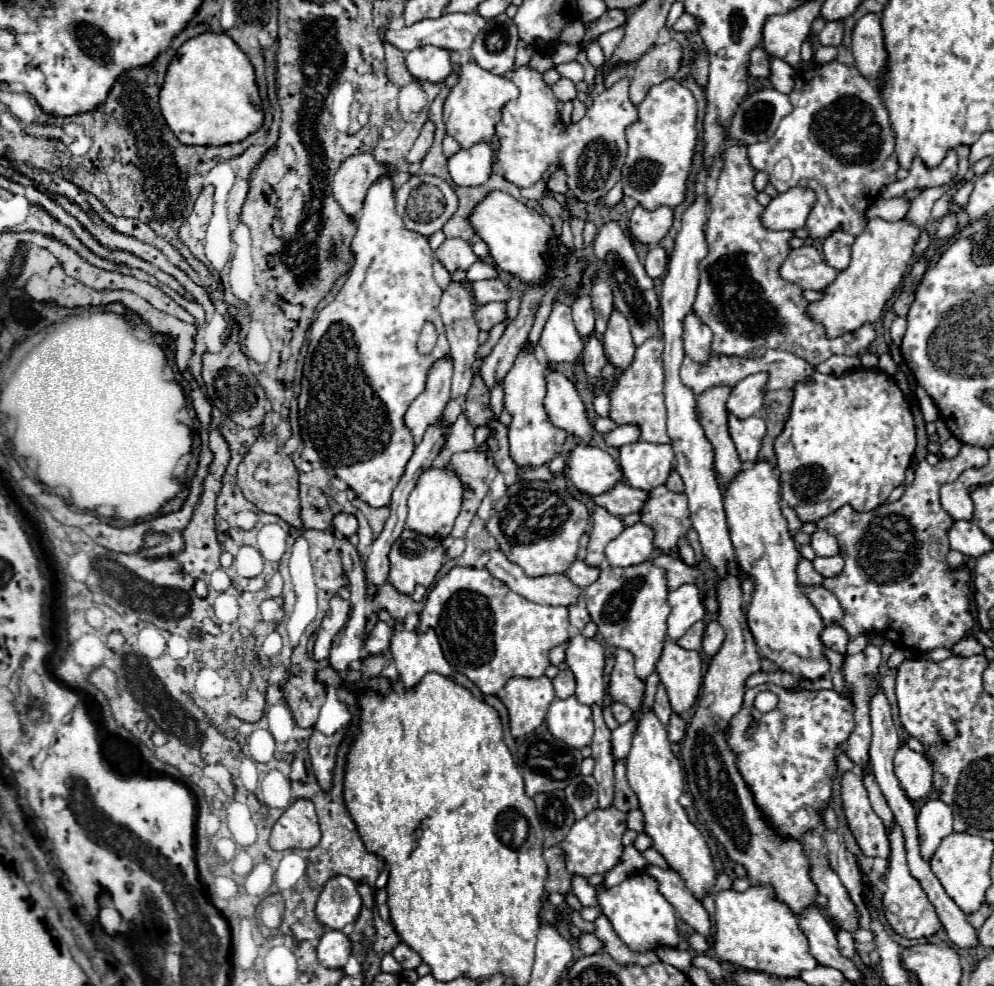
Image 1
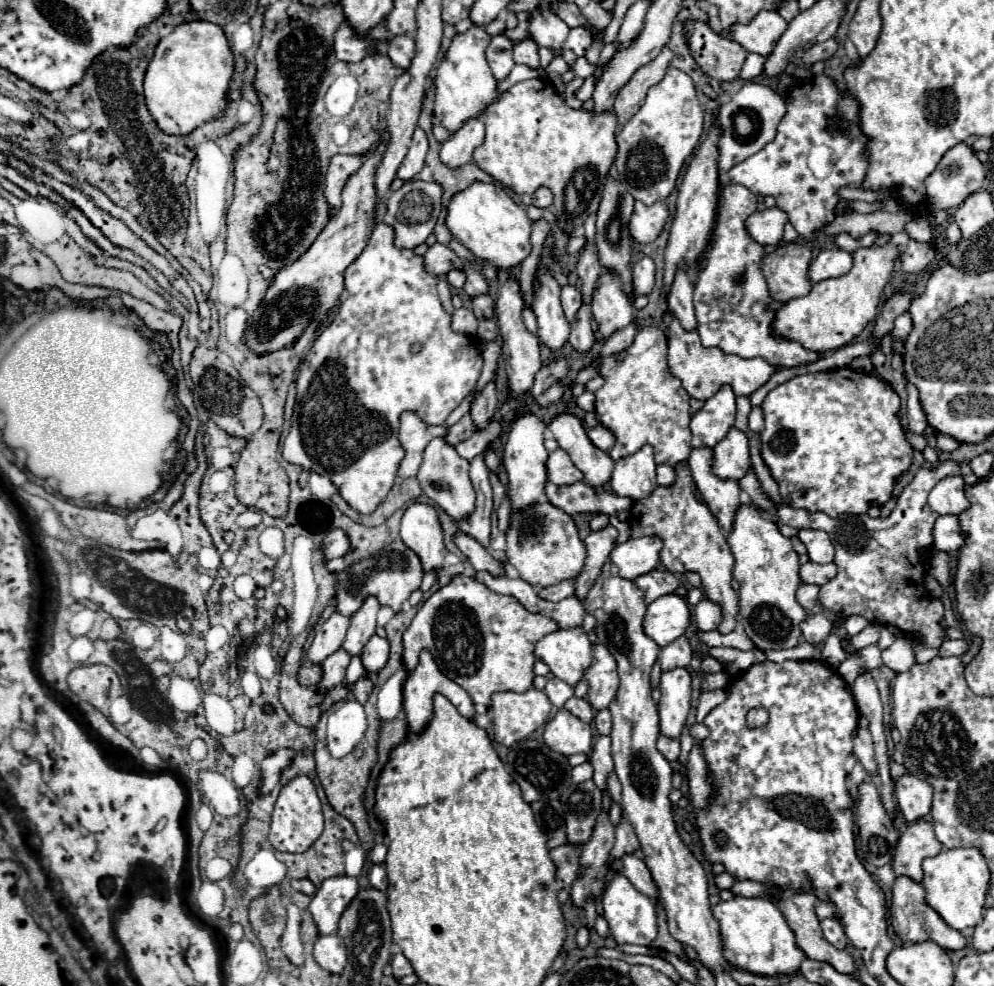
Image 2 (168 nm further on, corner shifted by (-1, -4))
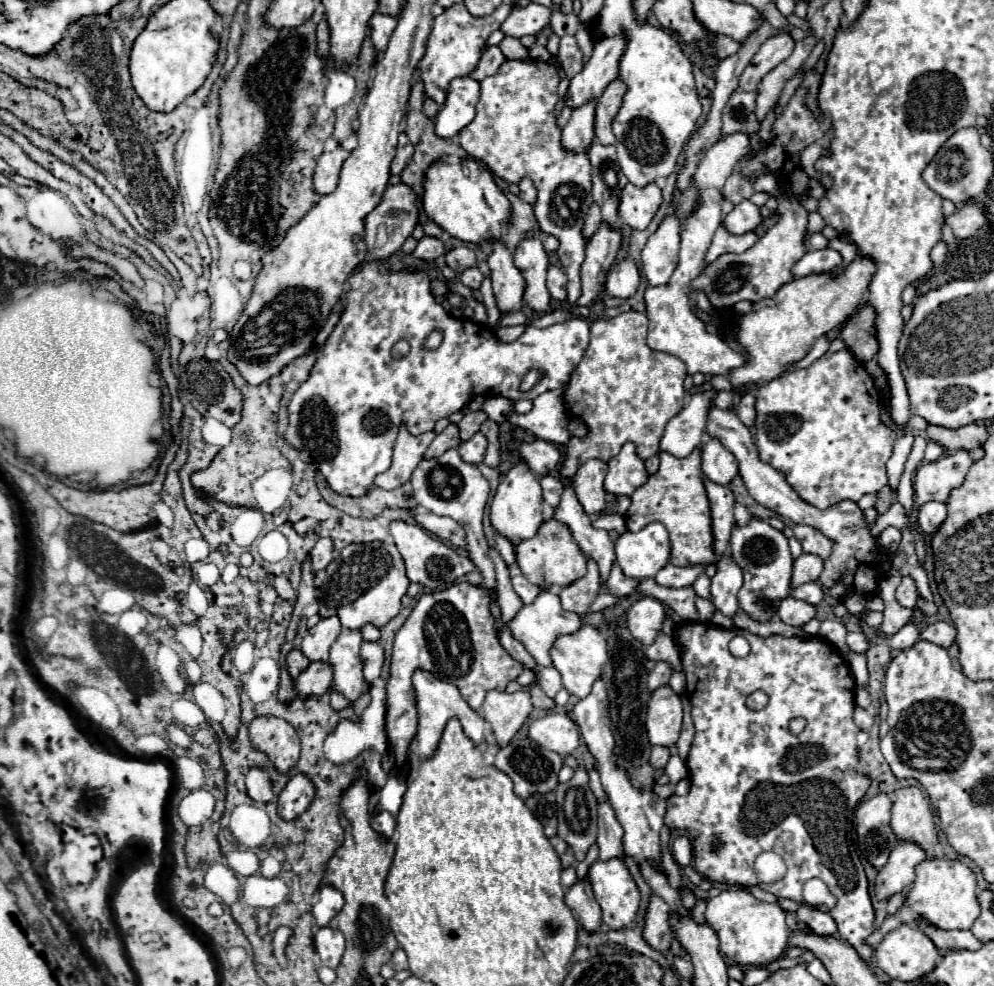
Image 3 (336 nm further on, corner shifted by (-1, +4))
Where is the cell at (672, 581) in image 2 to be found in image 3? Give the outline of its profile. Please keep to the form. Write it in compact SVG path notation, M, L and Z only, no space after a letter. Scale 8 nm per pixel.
M615 563L611 567L611 573L605 581L605 587L611 595L617 595L617 597L627 597L627 595L633 595L635 593L635 585L637 585L637 579L631 579L631 577L625 577L623 571L619 569L619 565Z

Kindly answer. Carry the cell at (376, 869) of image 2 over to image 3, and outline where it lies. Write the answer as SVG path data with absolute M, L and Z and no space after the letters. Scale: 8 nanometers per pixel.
M375 811L371 817L371 827L385 837L391 837L395 831L395 817L387 811Z

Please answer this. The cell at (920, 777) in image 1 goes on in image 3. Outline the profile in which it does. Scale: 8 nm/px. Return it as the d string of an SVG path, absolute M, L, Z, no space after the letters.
M903 787L895 791L891 829L901 841L915 841L927 855L935 859L939 833L933 823L933 811L927 795L919 787Z

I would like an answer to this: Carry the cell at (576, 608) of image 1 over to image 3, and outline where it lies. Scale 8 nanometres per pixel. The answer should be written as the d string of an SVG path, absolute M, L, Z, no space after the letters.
M395 521L395 523L391 523L391 535L403 557L403 563L407 569L407 579L411 583L419 583L431 591L443 591L443 589L451 587L457 577L461 577L469 571L475 571L475 565L471 559L465 559L455 549L451 549L449 545L445 545L439 539L435 539L433 535L429 535L417 523Z

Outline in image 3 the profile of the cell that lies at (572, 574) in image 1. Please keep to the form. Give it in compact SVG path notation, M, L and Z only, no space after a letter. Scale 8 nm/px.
M521 573L511 575L511 585L513 585L515 593L521 597L523 603L531 603L531 601L541 593L541 589L535 587L535 585L531 585L531 583L521 575Z

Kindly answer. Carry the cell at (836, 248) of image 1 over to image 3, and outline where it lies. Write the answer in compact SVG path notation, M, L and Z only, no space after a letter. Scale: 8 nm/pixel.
M821 249L821 251L807 251L791 269L793 277L807 277L813 273L827 273L835 265L841 263L841 255L833 249Z

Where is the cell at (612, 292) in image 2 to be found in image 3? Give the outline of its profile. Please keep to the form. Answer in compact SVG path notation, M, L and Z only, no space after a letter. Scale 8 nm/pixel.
M599 225L599 229L587 239L585 261L581 265L581 297L577 305L591 305L593 299L603 291L607 273L615 261L621 243L621 231L609 225Z

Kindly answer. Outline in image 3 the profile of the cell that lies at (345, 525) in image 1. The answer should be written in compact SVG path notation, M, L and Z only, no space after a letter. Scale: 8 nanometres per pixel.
M329 537L317 539L315 547L309 551L309 557L311 557L313 573L325 569L331 563L331 559L333 559L333 541Z

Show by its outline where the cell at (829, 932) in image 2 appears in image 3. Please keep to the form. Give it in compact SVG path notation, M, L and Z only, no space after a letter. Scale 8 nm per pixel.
M801 905L797 911L797 921L799 923L805 923L809 925L809 929L815 933L815 935L833 935L837 931L837 925L833 921L833 917L829 913L823 913L819 909L813 909L809 905Z

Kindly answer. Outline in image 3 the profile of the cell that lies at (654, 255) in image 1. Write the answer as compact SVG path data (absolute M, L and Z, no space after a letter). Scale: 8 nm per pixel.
M625 259L625 261L621 261L621 263L611 267L609 277L605 281L605 293L609 297L627 299L627 297L631 297L637 291L639 279L641 279L641 273L635 267L635 263Z

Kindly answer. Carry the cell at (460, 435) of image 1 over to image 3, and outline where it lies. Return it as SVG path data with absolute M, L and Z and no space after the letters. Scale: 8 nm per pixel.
M475 433L467 443L463 443L459 447L459 455L461 455L463 461L477 465L477 463L483 461L485 449L487 449L487 437L483 433Z

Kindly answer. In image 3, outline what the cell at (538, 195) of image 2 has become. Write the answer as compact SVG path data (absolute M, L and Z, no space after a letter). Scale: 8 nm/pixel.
M523 177L523 181L519 181L517 185L519 185L519 197L521 197L525 203L533 205L535 199L537 199L537 189L535 189L533 181L531 181L529 177Z

